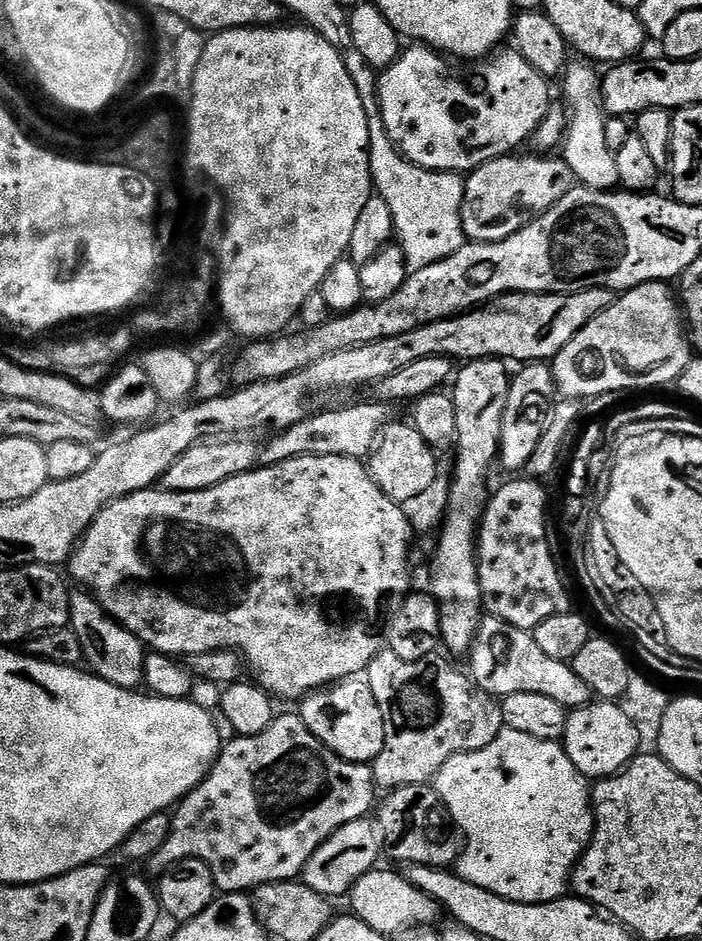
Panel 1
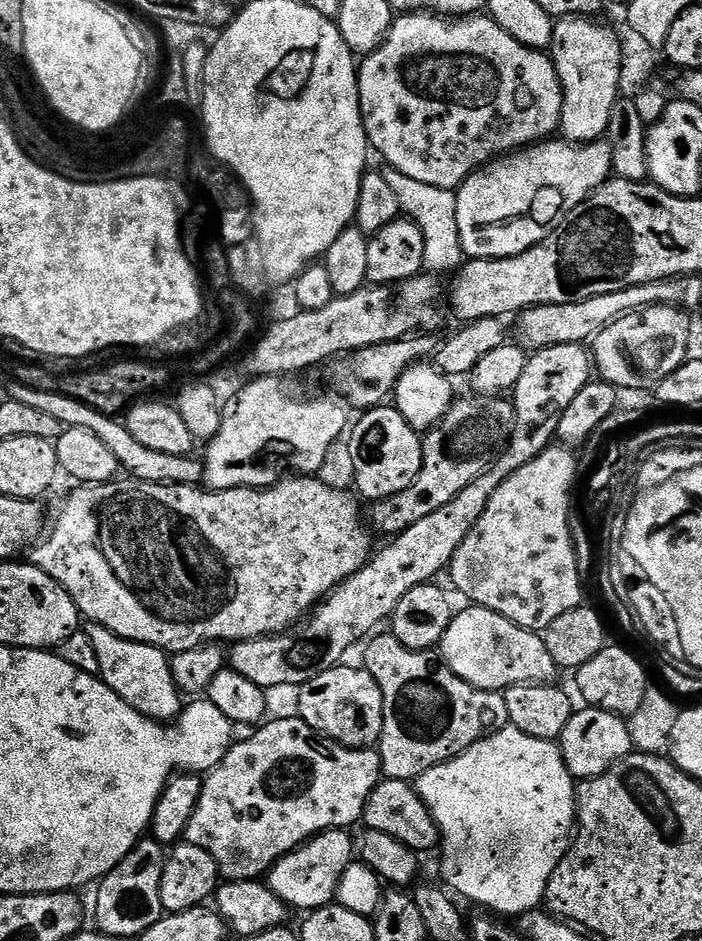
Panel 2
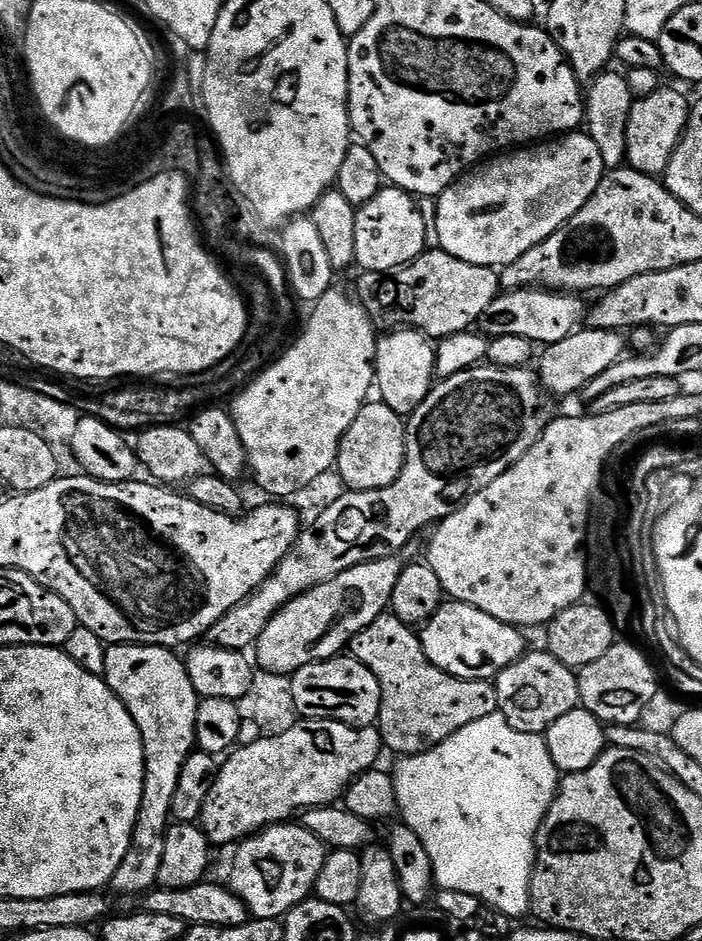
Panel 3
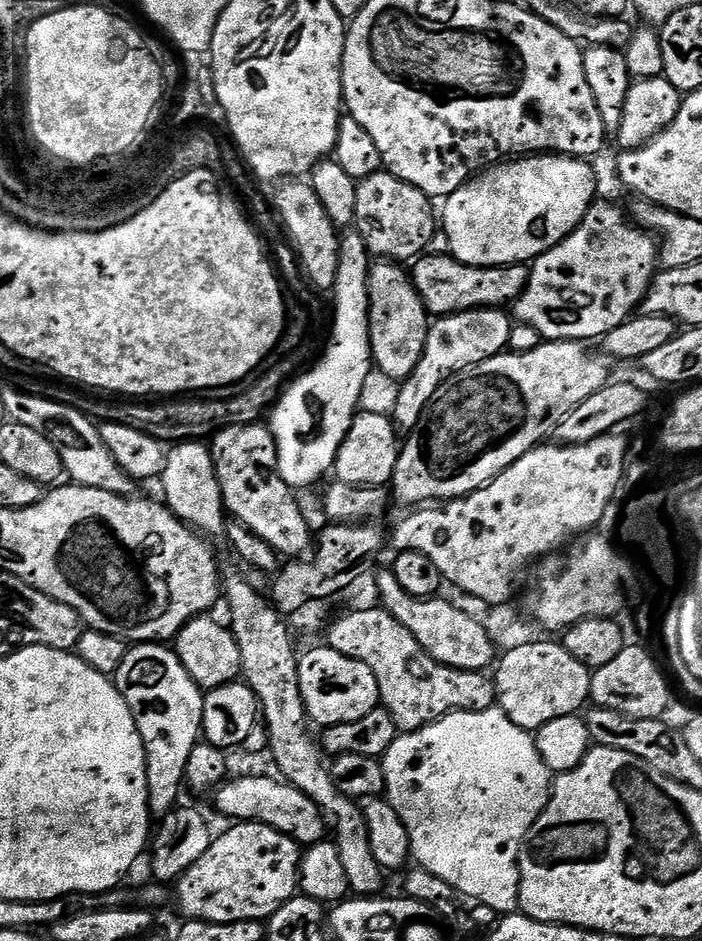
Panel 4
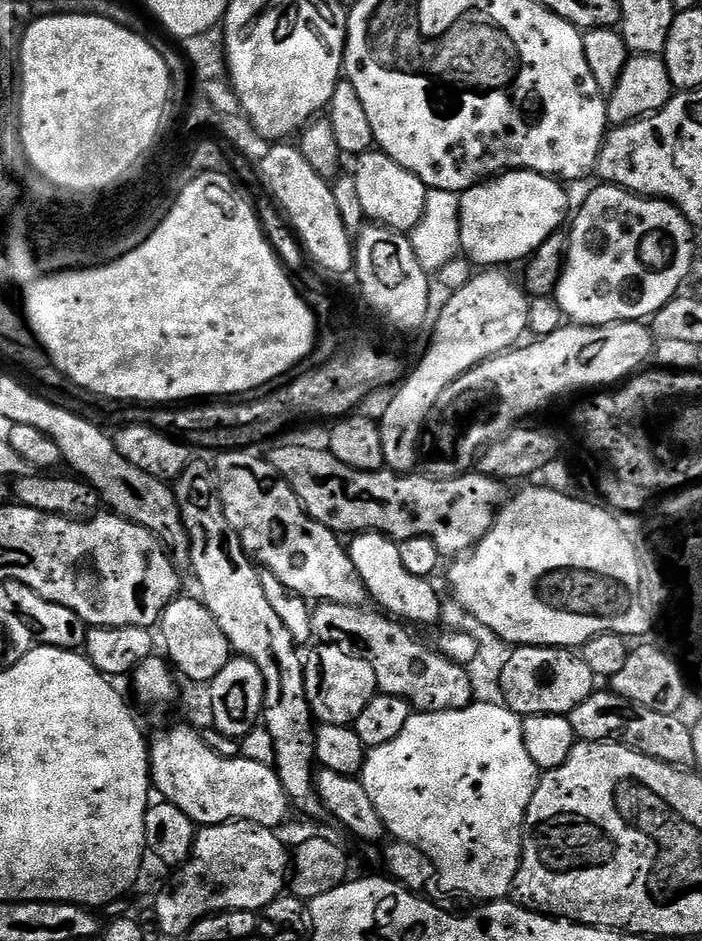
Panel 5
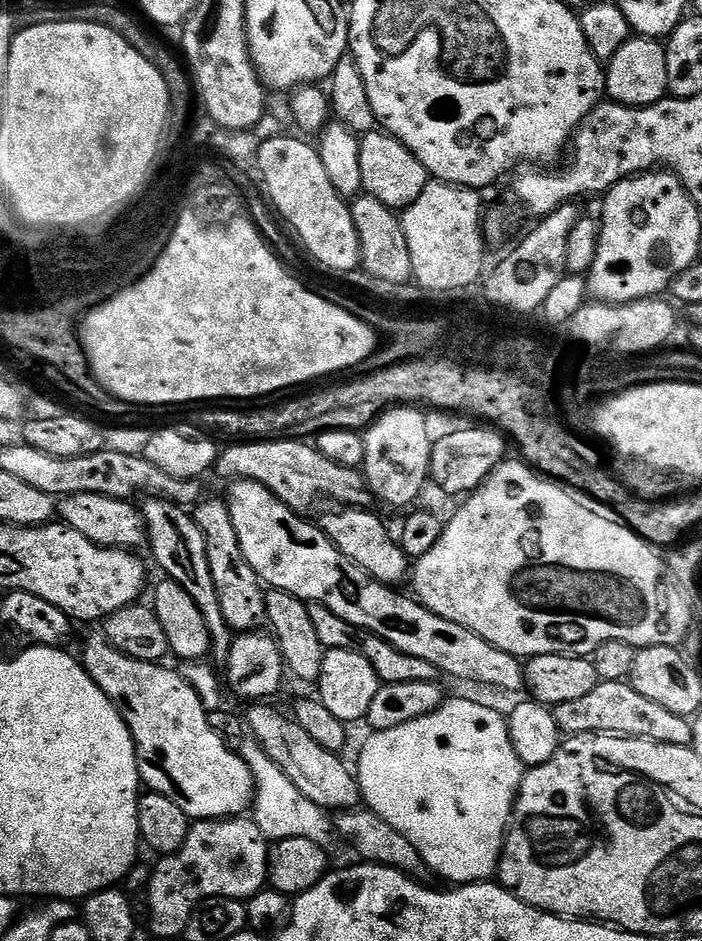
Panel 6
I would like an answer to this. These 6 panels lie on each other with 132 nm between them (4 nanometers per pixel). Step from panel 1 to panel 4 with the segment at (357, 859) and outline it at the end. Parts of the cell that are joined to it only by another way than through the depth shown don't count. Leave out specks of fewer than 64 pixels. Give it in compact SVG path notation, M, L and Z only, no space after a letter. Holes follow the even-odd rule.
M236 822L231 827L229 832L224 832L221 836L219 833L213 839L210 850L206 850L206 854L202 854L202 858L198 858L198 862L194 862L194 866L190 866L190 870L183 872L179 880L175 881L174 900L180 903L181 917L184 920L205 920L223 924L243 920L264 922L297 895L300 886L301 845L292 837L265 824Z

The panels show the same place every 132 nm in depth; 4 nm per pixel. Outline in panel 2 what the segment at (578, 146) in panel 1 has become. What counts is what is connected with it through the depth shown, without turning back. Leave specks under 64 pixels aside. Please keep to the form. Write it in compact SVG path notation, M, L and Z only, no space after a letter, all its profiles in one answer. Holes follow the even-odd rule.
M562 16L554 23L550 55L556 66L556 73L562 86L562 114L559 131L563 139L577 145L599 140L607 133L611 111L621 95L619 88L619 64L622 51L619 50L619 38L607 23L599 24L599 19L590 16Z

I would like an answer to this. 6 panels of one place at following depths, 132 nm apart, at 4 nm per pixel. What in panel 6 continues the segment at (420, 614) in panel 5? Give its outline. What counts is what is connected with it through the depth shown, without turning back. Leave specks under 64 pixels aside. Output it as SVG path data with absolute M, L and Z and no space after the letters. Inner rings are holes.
M345 508L332 510L329 516L318 520L319 527L330 538L330 542L346 558L350 558L366 574L389 586L399 585L399 580L409 575L410 558L399 546L397 537L388 533L388 528L367 508Z

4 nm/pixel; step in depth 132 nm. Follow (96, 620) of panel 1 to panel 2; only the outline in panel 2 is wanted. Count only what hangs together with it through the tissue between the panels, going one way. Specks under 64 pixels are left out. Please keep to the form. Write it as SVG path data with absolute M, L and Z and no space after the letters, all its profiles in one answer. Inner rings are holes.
M91 622L85 625L84 631L94 646L99 677L104 684L110 686L124 702L142 715L161 722L175 721L182 711L182 696L168 665L169 657L161 648L123 639L102 625Z

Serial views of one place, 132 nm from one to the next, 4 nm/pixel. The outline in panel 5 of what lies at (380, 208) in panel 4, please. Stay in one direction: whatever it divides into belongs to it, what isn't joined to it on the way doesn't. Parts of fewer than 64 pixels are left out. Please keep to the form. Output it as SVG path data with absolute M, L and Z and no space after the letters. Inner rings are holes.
M369 150L355 157L354 175L358 186L358 198L362 202L365 217L373 225L381 228L392 228L395 232L411 233L414 226L422 218L422 210L426 210L426 198L429 188L410 170L398 166L394 158L390 158L379 150Z

